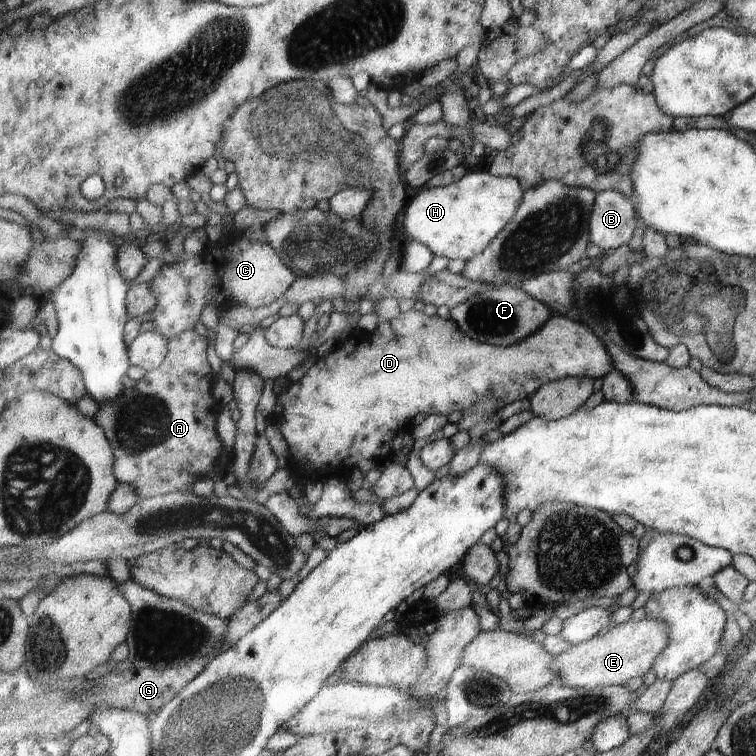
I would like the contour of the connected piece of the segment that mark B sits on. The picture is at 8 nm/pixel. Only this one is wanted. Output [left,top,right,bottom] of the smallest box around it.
[588,190,637,250]

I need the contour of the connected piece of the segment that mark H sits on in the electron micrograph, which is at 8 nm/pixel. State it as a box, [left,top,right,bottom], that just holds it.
[404,170,524,261]

